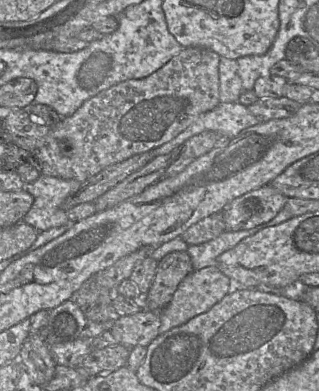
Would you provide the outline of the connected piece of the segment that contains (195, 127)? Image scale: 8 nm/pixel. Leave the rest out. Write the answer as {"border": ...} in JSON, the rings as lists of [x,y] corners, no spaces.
{"border":[[[239,101],[221,102],[216,108],[200,114],[190,126],[176,137],[152,149],[152,156],[159,153],[170,154],[187,139],[204,131],[214,131],[223,138],[232,138],[242,130],[259,123],[259,119]]]}

